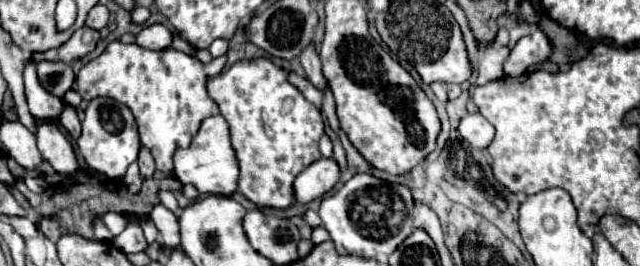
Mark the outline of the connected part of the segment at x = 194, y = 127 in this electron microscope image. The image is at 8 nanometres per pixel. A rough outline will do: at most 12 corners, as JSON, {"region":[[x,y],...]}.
{"region":[[113,40],[77,74],[83,100],[131,108],[141,144],[173,172],[219,108],[207,76],[227,56]]}

